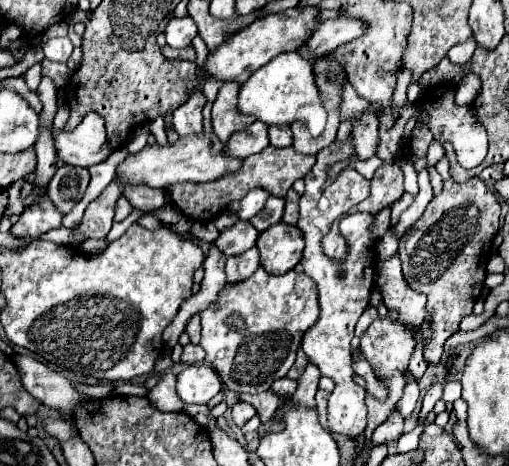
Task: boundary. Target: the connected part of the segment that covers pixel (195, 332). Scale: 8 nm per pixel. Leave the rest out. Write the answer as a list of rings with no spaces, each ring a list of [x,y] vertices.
[[[195,314],[193,318],[191,318],[191,322],[187,324],[187,328],[185,328],[185,332],[187,332],[191,344],[198,345],[201,339],[201,324],[200,324],[200,316],[199,314]]]

